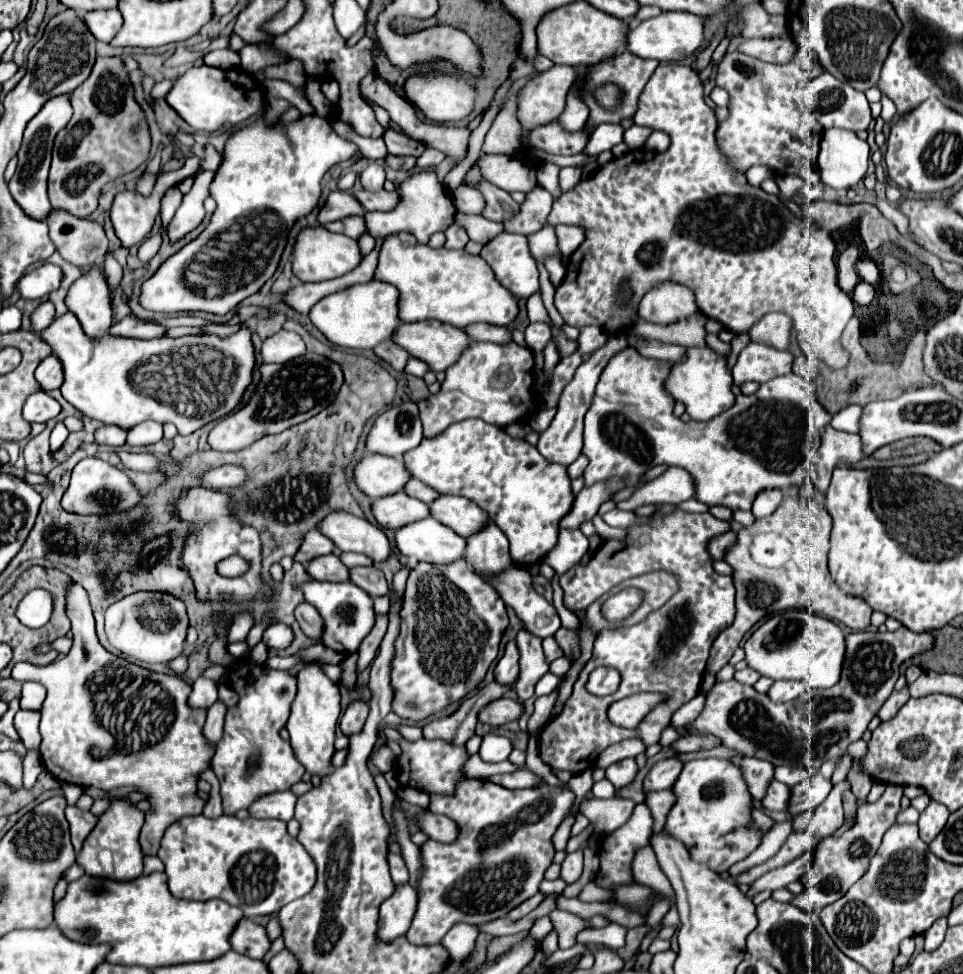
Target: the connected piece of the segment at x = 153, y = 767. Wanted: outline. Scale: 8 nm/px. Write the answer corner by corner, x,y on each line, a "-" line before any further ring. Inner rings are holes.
71,582
67,586
65,614
71,620
73,646
63,660
55,660
47,666
33,666
19,662
13,668
13,678
37,680
47,688
47,698
41,708
41,752
45,768
63,782
81,784
83,788
95,786
101,790
113,790
121,786
139,786
141,792
149,794
153,812
147,814
145,826
141,830
143,854
157,854
159,842
165,830
181,820
183,816
199,816
203,812
205,800
197,798
197,776
209,768
213,752
205,748
201,740
201,728
205,724
205,710
193,710
187,706
191,686
175,674
155,674
141,666
127,662
111,652
107,652
95,634
95,620
89,606
89,596
81,584

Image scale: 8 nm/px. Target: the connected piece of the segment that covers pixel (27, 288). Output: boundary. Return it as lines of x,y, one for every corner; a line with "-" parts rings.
43,264
17,280
17,292
23,300
37,300
59,288
63,272
55,264

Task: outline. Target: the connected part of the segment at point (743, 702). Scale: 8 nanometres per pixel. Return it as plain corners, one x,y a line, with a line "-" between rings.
901,626
897,632
851,632
845,636
845,660
841,668
841,680
823,690
807,690
793,702
775,704
767,694
759,694
753,686
739,684
737,680
729,682
715,682
715,686
709,690
703,712
687,726
677,728
679,736
685,736
689,728
721,736
723,746
733,748
745,756
755,756
761,760
771,760
773,766
805,766
809,770
819,770
819,766
827,758
841,756
847,746
863,736
867,730
871,718
879,712
883,702
893,692
893,686
899,678
899,666
903,660
911,658
917,652
923,652
925,648
931,648
933,636
929,634
915,634
909,628

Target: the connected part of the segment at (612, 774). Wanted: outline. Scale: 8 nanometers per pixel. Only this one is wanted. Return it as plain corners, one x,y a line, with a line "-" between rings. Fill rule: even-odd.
625,758
621,762
615,762
611,764
607,770
607,780
615,786
615,788
623,788
627,784
633,782
635,774
637,774
637,764
635,764
635,758

